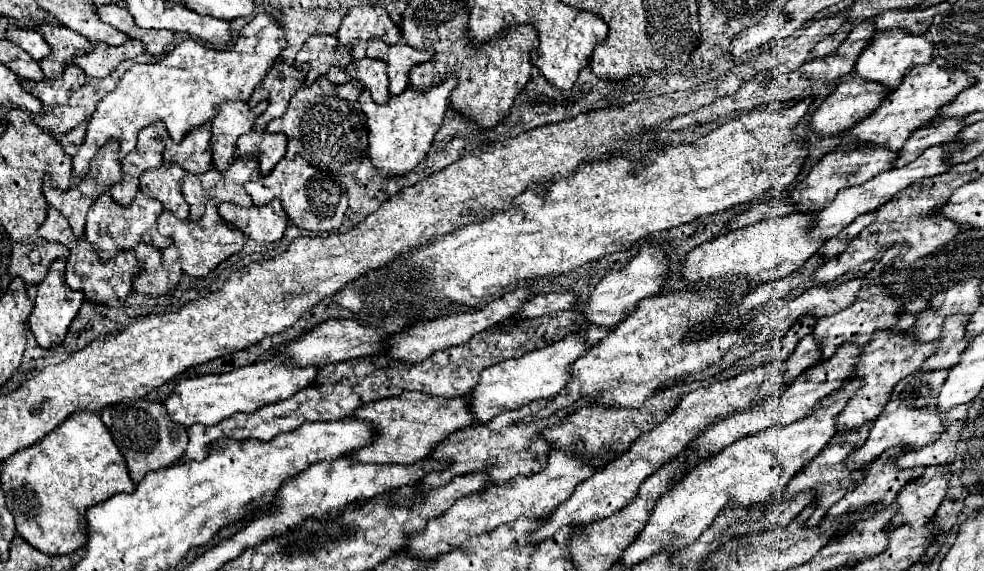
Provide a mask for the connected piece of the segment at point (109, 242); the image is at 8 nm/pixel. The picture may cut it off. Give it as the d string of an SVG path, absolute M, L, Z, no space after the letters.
M105 192L105 196L99 196L97 204L93 204L93 208L89 208L85 238L91 242L91 246L95 248L101 262L111 260L117 252L135 250L139 244L151 244L151 246L163 250L163 248L171 246L173 240L169 240L157 232L157 216L161 212L163 212L161 204L157 204L157 200L149 200L147 196L141 196L141 192L137 194L137 198L133 200L133 204L129 208L119 206Z

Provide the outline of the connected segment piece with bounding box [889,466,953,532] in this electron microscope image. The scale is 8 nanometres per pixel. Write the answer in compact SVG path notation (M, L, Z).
M929 466L917 482L907 484L897 498L901 510L889 524L889 532L904 524L918 530L929 523L945 500L951 472L951 466Z

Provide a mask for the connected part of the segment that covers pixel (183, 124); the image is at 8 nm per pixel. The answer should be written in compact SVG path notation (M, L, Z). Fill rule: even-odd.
M257 14L241 30L233 50L211 50L211 48L207 48L198 41L187 38L157 64L133 64L125 72L125 76L121 78L117 88L99 100L93 116L89 118L85 140L83 140L79 152L73 158L73 180L75 180L75 184L79 184L89 174L89 162L93 160L97 150L107 140L117 140L119 142L119 146L121 146L119 160L123 160L125 154L129 154L135 148L137 134L143 128L147 128L149 124L163 122L169 136L171 136L171 140L181 142L191 130L207 124L215 116L215 106L219 102L225 102L225 100L243 100L243 102L247 102L251 98L253 90L265 78L267 70L275 64L281 48L285 48L285 36L283 36L279 24L275 20L269 20L269 16L265 16L265 14Z

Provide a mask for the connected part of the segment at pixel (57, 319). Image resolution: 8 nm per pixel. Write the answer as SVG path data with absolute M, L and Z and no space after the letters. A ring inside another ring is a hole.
M55 260L47 270L45 280L37 286L37 298L35 298L35 304L33 304L31 318L29 318L29 328L31 328L35 340L41 348L53 348L53 346L57 346L65 340L67 328L69 328L71 320L77 316L77 312L83 304L81 292L73 292L65 284L63 274L65 274L65 260Z

